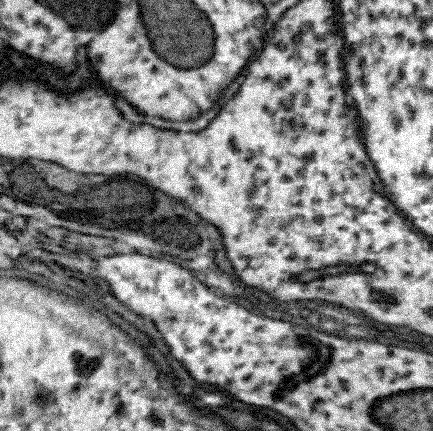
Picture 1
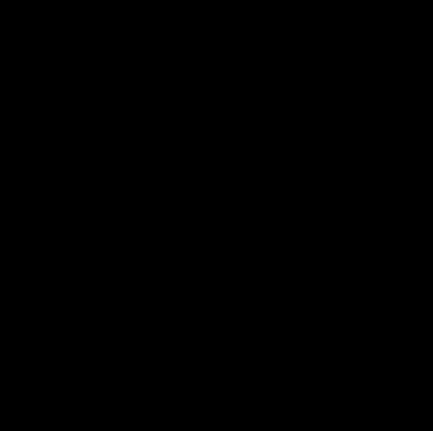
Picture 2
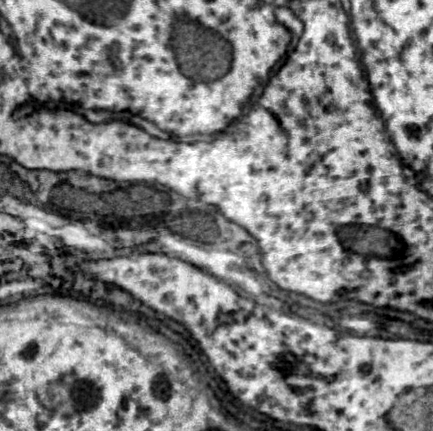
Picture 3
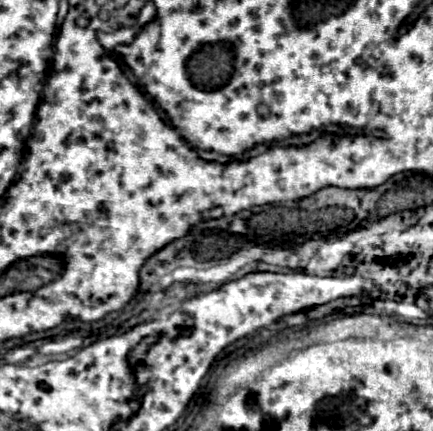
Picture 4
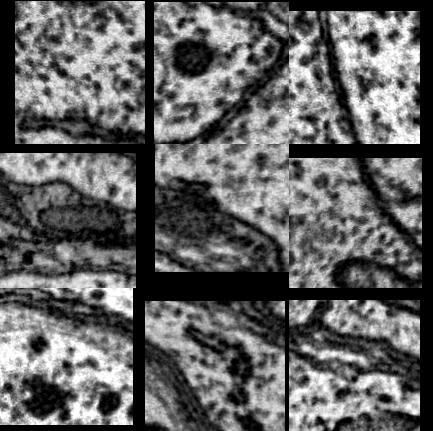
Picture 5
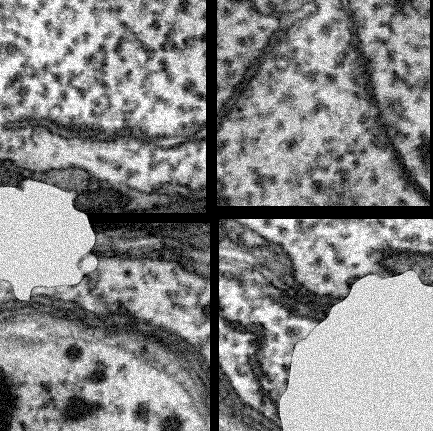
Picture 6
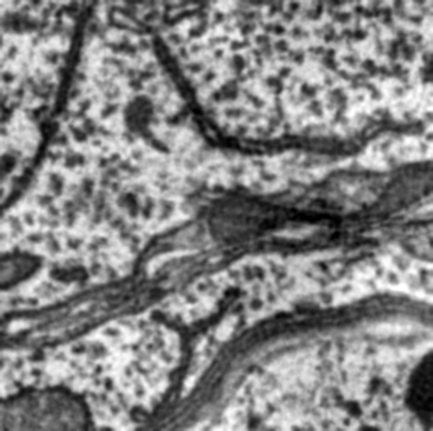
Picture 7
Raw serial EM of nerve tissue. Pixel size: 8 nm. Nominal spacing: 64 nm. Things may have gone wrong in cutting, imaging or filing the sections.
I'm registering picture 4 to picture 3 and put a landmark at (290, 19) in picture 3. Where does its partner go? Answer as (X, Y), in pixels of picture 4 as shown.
(117, 33)

